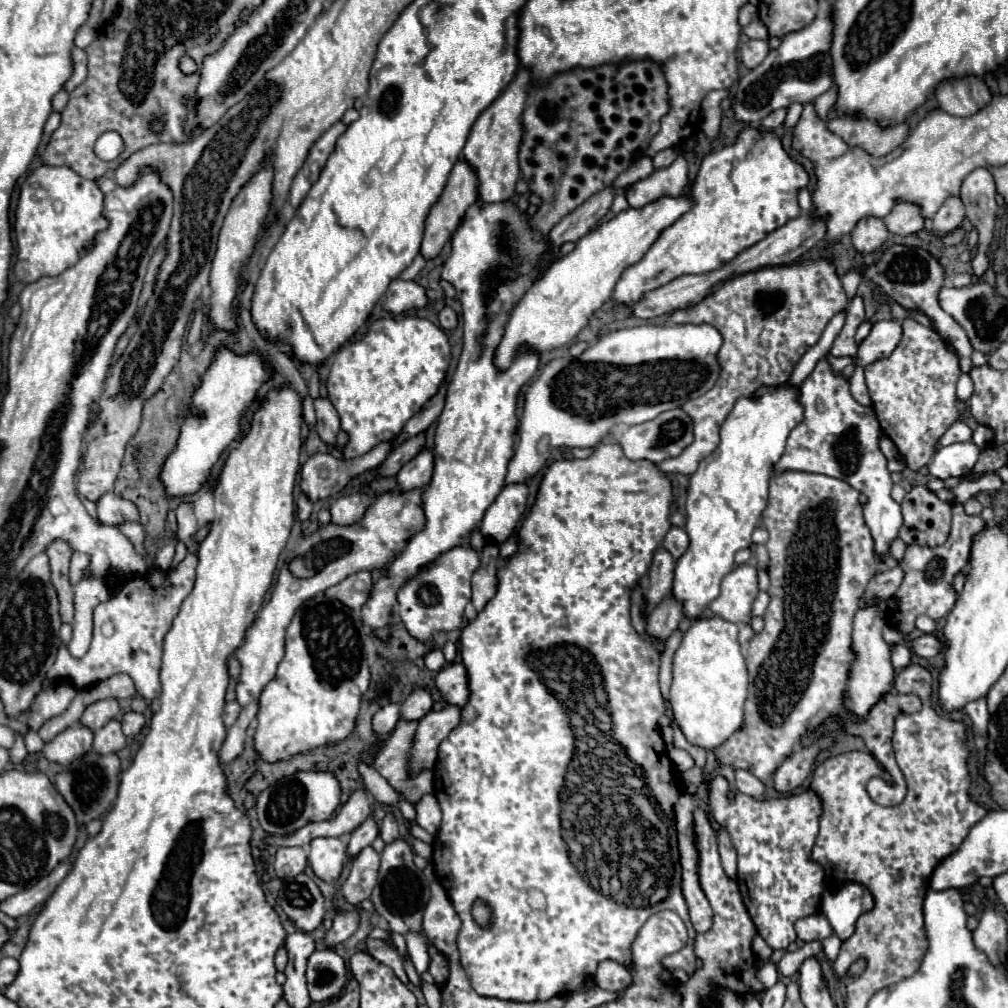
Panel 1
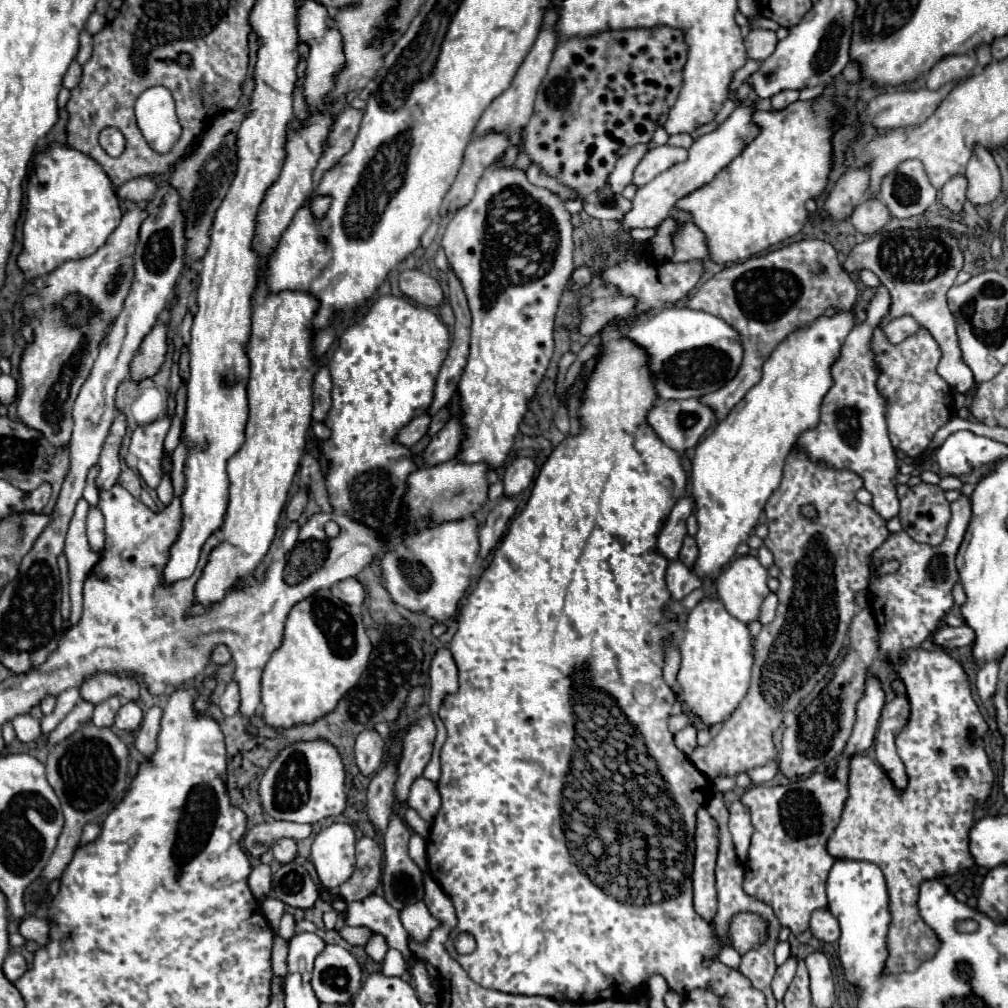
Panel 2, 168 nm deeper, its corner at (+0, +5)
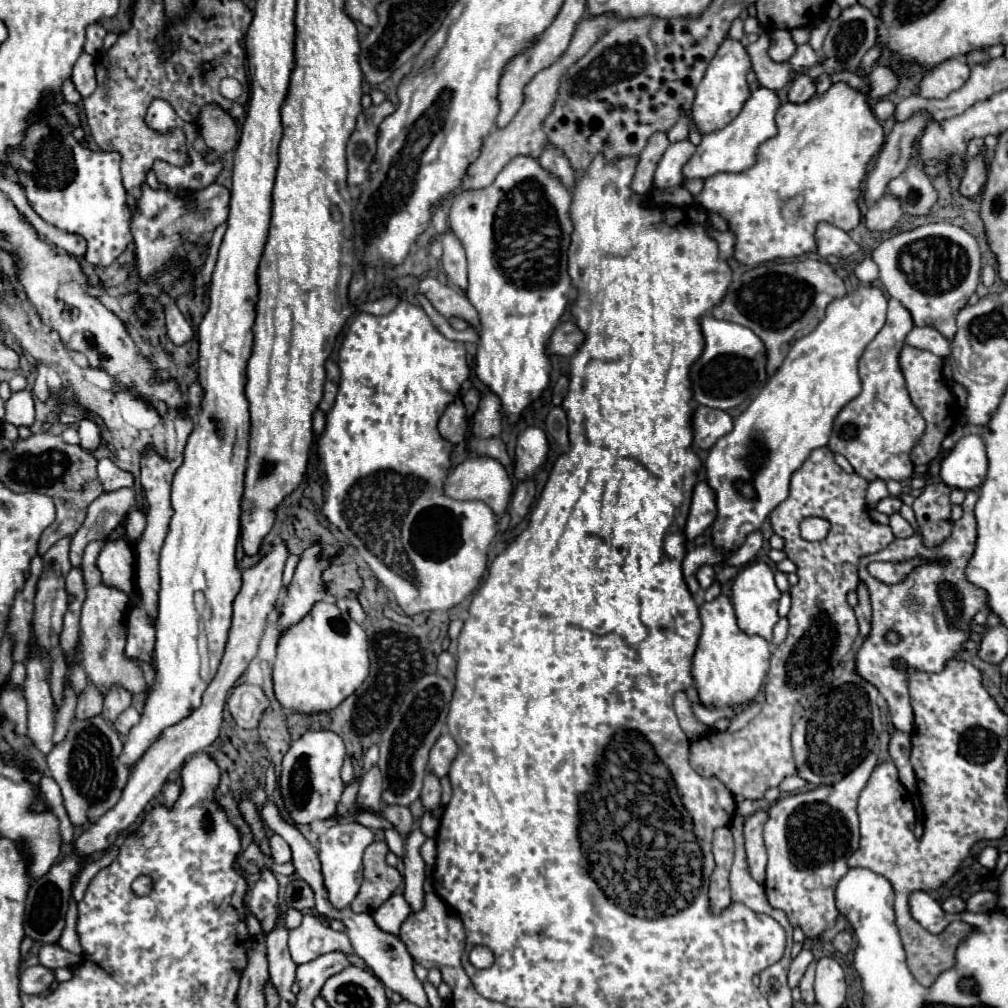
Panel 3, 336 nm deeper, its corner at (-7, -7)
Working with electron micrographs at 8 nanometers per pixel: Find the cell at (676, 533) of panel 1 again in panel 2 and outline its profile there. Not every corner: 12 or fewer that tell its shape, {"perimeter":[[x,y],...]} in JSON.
{"perimeter":[[686,537],[680,549],[680,559],[692,567],[698,557],[694,537]]}

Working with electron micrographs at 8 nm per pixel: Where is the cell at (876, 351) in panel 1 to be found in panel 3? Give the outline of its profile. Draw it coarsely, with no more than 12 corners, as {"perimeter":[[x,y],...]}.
{"perimeter":[[913,327],[905,343],[941,357],[949,355],[949,341],[933,327]]}

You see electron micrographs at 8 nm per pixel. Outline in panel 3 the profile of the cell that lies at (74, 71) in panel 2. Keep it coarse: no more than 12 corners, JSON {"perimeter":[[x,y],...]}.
{"perimeter":[[83,53],[71,77],[81,97],[95,91],[95,59]]}

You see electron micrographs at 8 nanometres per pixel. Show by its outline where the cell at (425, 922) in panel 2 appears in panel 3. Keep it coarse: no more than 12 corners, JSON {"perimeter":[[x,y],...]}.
{"perimeter":[[413,829],[405,839],[405,901],[423,909],[425,861],[419,847],[427,837]]}

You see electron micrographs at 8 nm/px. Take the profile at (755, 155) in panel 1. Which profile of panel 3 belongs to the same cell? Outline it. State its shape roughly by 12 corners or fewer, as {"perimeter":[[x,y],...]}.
{"perimeter":[[835,83],[777,109],[779,133],[745,173],[705,181],[743,265],[815,251],[849,231],[883,129],[869,97]]}

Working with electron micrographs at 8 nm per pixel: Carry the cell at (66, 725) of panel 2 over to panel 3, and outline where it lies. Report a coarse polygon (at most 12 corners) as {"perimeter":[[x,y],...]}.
{"perimeter":[[93,687],[77,699],[77,719],[101,715],[103,695]]}

